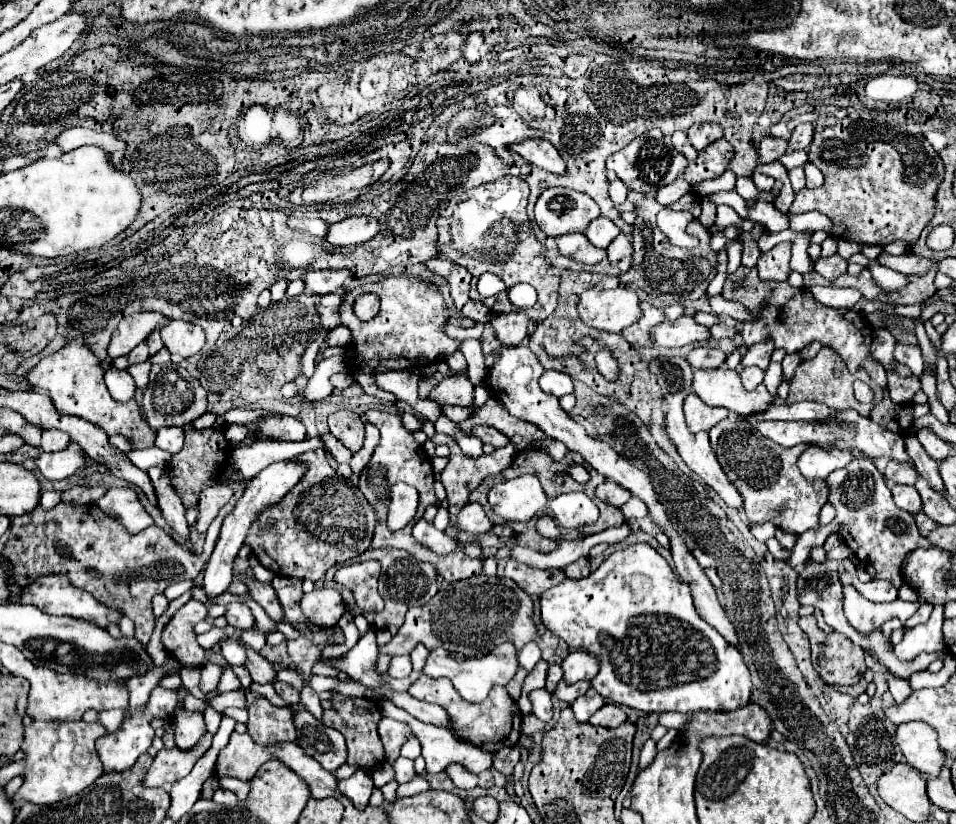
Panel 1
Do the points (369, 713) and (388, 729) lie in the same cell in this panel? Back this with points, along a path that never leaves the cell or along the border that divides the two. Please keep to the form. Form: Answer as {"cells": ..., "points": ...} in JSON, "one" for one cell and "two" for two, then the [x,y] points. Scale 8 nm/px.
{"cells":"two","points":[[382,717],[382,720],[378,725],[378,733],[381,737],[384,746],[386,760]]}

